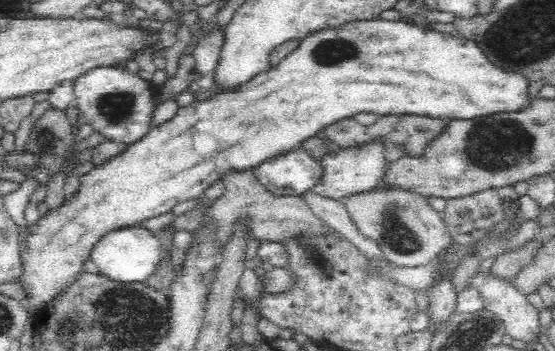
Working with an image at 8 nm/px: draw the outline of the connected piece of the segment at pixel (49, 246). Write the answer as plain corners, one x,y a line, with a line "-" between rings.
384,19
356,21
353,24
344,26
338,32
326,30
318,34
312,34
312,36
308,36
306,40
300,43
300,46
292,55
284,58
281,65
276,66
274,69
268,68
267,71
256,74
251,80
239,86
223,90
222,92
218,92
218,94
214,94
214,96
210,96
210,98
204,98
206,100
198,100
198,102
192,102
190,106
180,108
174,118
170,118
170,121
155,125
149,134
146,134
146,137
138,140
134,145
130,145
122,154
111,158
95,167
94,170
90,170
82,175
79,178
81,187
74,198
66,200
59,209
52,210
46,218
40,219
35,226
29,227
31,233
25,242
26,249
21,253
24,263
23,276
18,279
23,281
28,294
28,297
23,302
28,307
30,317
33,319
39,310
45,306
46,302
52,298
52,294
56,290
59,290
62,286
66,286
66,282
70,282
70,278
76,272
83,270
81,268
82,262
88,259
90,246
104,232
120,229
121,227
136,226
145,219
151,219
168,213
179,203
200,198
204,196
205,190
215,182
224,180
226,176
230,176
232,173
242,174
250,171
255,166
276,158
278,155
284,155
292,149
300,148
306,140
315,137
325,127
331,126
334,122
342,118
351,117
358,112
370,112
376,116
418,114
448,120
469,120
498,113
521,113
523,110
533,109
536,106
534,105
534,100
538,100
538,96
534,98
532,94
528,93
530,86
532,84
529,78
522,71
506,70
506,68
498,67
496,64
490,62
490,59
486,57
485,52
478,46
477,42
462,36
455,37
450,35
450,33
425,29
423,26
407,23
406,21
388,21

